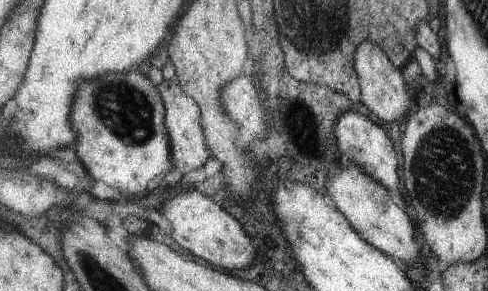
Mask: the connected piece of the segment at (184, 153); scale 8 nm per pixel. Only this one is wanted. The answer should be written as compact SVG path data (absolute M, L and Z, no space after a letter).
M163 81L159 85L163 99L167 103L167 127L171 129L171 141L173 141L173 155L175 155L175 169L181 175L187 175L189 171L201 169L211 155L207 137L205 137L205 127L203 127L203 111L201 105L189 97L179 83L173 81Z

